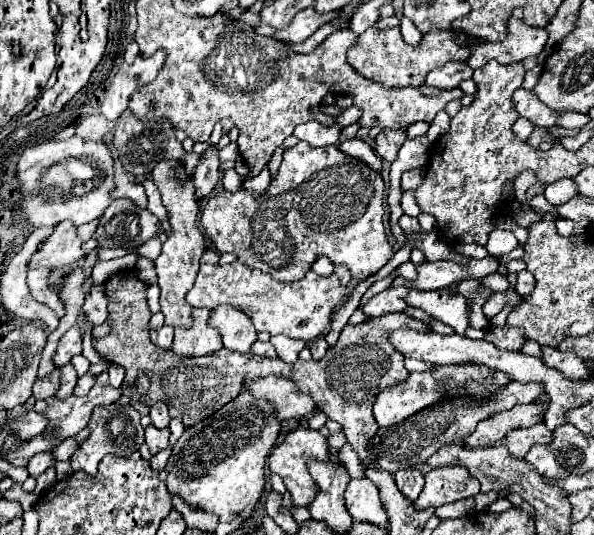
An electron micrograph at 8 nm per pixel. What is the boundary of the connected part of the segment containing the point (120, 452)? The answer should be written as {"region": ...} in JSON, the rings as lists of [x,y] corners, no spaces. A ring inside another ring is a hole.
{"region":[[[112,402],[110,406],[94,408],[92,418],[88,422],[88,430],[90,430],[90,436],[84,440],[84,444],[70,458],[72,470],[82,470],[86,474],[94,474],[100,460],[106,454],[126,458],[132,452],[136,452],[140,448],[140,444],[144,442],[144,428],[140,424],[140,412],[134,406],[118,406],[118,402]],[[106,412],[108,412],[108,418],[106,418]]]}

